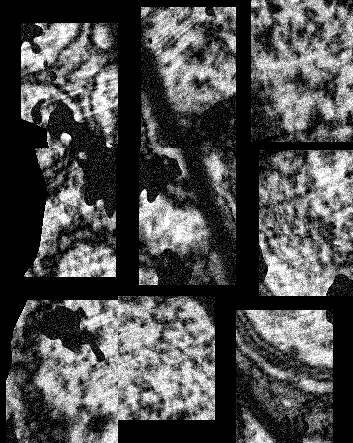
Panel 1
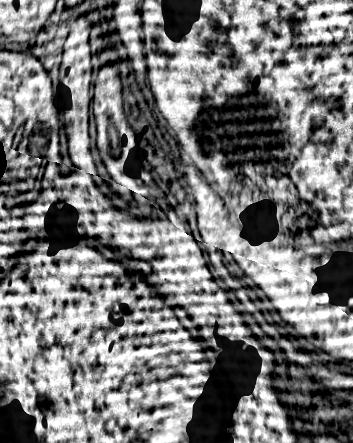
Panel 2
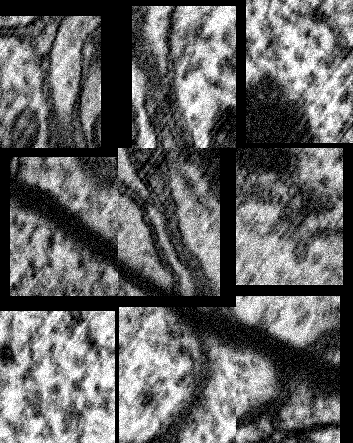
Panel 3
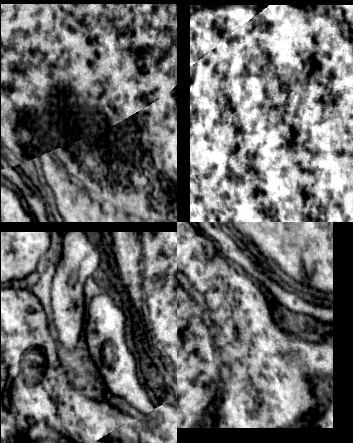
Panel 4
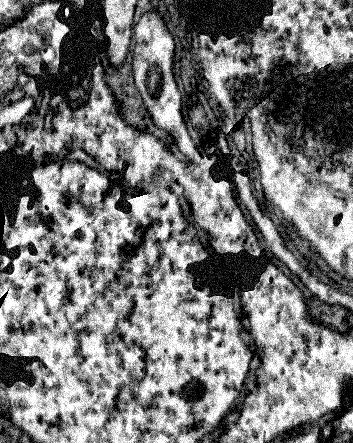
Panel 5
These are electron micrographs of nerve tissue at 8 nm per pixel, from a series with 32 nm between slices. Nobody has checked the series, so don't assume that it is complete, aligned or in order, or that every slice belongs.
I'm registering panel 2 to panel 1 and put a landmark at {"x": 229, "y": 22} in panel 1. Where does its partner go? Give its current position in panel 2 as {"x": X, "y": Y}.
{"x": 239, "y": 31}

